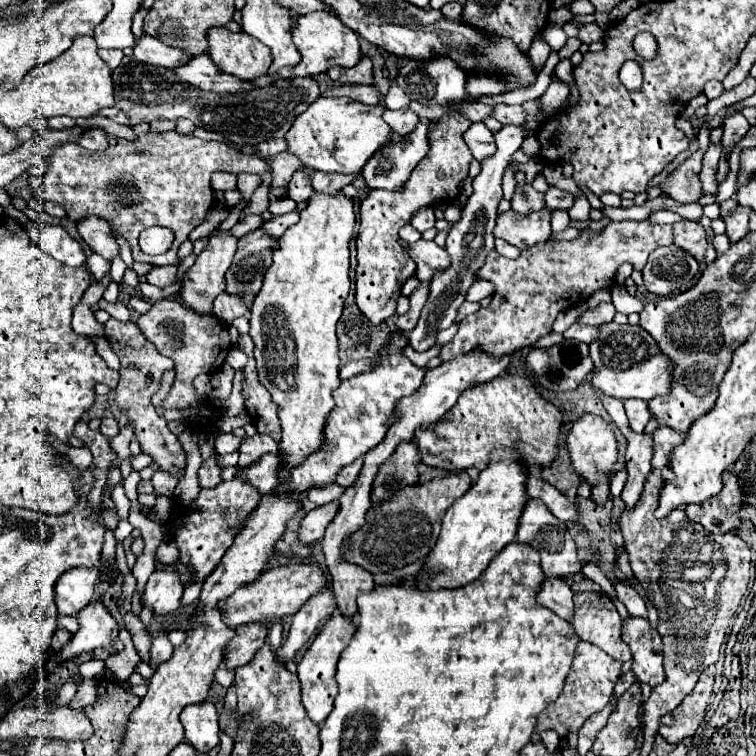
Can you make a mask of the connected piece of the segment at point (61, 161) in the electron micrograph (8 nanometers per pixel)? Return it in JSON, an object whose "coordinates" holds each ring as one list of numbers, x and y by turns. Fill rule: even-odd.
{"coordinates":[[149,130,147,134,139,134,137,140,117,138,117,144,109,146,101,154,93,154,73,142,59,144,57,148,53,148,47,160,47,172,41,188,37,188,33,194,41,202,61,204,67,212,67,218,73,222,85,220,89,216,105,218,111,230,129,242,135,262,165,266,179,262,177,248,215,206,211,174,217,170,235,176,243,172,263,176,269,172,269,166,265,160,245,156,223,142,205,142,201,138,179,134,175,130],[123,178,133,178,133,184,125,184],[155,224,169,226,175,232,171,250,161,256,143,254,137,244,141,230]]}

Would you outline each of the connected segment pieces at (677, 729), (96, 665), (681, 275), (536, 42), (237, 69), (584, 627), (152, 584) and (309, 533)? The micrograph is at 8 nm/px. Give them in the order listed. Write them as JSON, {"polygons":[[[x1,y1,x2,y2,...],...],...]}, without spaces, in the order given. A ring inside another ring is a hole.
{"polygons":[[[713,666,705,668,701,678,697,680,697,686,679,704,679,708,675,708,673,712,669,712,661,718,659,734,669,744,677,744,677,742,681,742,681,738,691,738,695,734,695,730,699,728,699,724,703,722,705,708,711,698,711,690,713,690,713,674,715,674]],[[94,659,83,663,79,666,80,675,83,678,94,678,95,675,99,674,105,669,105,662,101,659]],[[661,246,651,252,643,268,643,280,651,294,675,296,693,284,697,272,699,262,691,254,685,254,679,246]],[[533,38,531,48,529,48,529,54,531,54,531,58,533,58,535,64,545,64,549,50,551,48,549,48,547,42,543,42,543,38]],[[209,28,207,42,211,60,241,80,265,76,271,66,271,50,257,38,245,32,231,32,227,28]],[[575,592,573,602,575,612,571,626,581,636,581,640,599,646,619,662,631,660,629,646,619,636,621,616,611,604,611,598,597,592]],[[165,568,155,570,149,576,149,582,145,586,141,602,153,610,157,616,169,616,181,608,181,596,183,596,183,584,179,582,179,574]],[[331,502,327,506,307,512,298,531,299,540,303,544,313,544,321,540,325,534,325,528,333,520,337,508,339,508,339,502]]]}

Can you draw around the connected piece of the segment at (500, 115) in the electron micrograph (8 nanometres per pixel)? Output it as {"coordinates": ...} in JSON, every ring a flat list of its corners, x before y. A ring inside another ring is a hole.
{"coordinates":[[495,104,491,116,501,124,523,124,525,120,525,112,521,106,507,106,507,104]]}

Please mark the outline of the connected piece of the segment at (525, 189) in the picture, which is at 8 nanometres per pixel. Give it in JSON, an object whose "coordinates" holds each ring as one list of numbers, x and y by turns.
{"coordinates":[[525,184,525,186,519,186,515,190,515,196,511,200,511,208,517,212,517,214,531,214,531,212,537,212,543,208,543,194,537,192,531,184]]}

